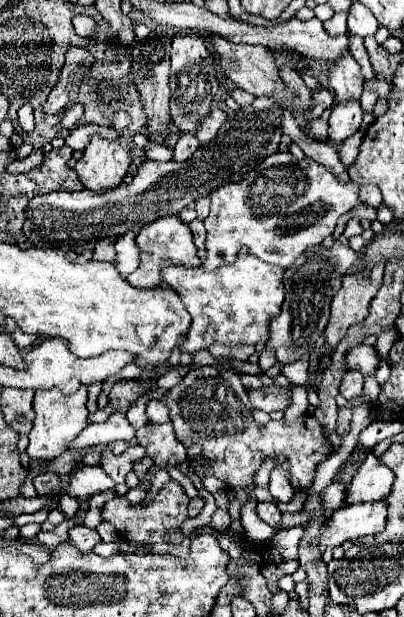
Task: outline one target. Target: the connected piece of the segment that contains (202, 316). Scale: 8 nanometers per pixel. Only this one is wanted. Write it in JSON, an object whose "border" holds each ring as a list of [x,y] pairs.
{"border":[[[243,248],[233,264],[217,270],[165,266],[161,278],[167,286],[181,294],[185,308],[191,314],[191,328],[187,340],[179,346],[181,352],[195,354],[197,350],[209,348],[215,342],[231,344],[257,344],[269,340],[269,320],[279,314],[285,288],[283,288],[283,268],[271,266],[257,256],[251,256]]]}

